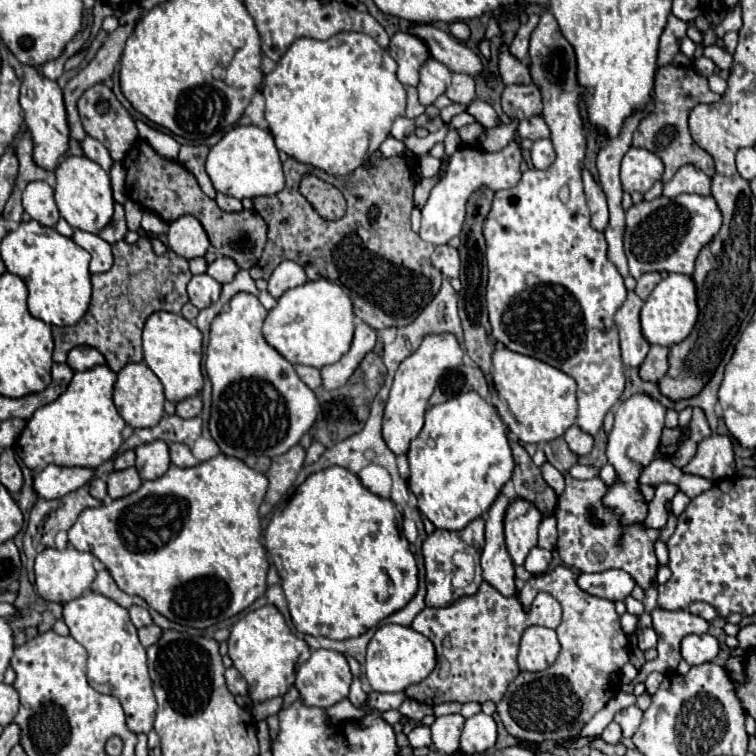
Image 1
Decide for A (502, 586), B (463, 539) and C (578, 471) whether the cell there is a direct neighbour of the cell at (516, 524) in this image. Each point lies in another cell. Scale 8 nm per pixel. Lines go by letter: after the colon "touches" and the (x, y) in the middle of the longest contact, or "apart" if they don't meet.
A: touches (504, 535)
B: apart
C: apart

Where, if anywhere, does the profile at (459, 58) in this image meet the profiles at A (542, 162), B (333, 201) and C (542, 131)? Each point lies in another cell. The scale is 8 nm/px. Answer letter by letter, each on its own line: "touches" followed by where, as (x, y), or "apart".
A: apart
B: apart
C: apart

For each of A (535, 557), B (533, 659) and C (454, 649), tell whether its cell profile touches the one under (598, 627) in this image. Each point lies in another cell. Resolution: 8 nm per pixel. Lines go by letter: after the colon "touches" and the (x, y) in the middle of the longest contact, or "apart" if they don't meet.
A: touches (540, 573)
B: touches (555, 658)
C: touches (533, 600)

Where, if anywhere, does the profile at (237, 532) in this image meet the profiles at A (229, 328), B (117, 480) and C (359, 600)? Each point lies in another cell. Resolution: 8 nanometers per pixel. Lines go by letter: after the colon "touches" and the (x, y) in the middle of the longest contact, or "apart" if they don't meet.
A: touches (231, 456)
B: touches (128, 493)
C: touches (265, 546)

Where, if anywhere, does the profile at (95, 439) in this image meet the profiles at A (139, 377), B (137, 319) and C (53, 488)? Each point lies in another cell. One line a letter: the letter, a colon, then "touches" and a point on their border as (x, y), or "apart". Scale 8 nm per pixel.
A: touches (115, 404)
B: touches (111, 368)
C: touches (64, 466)

